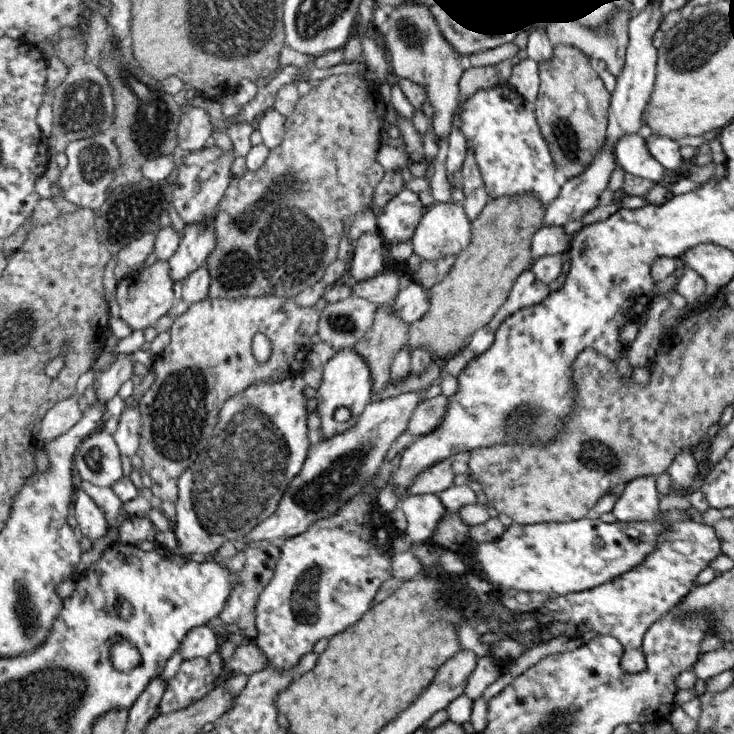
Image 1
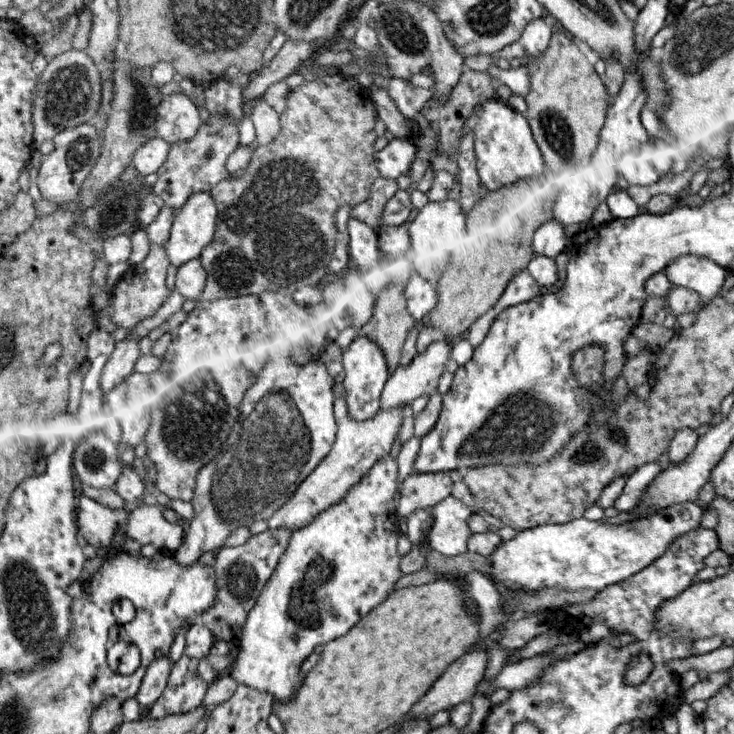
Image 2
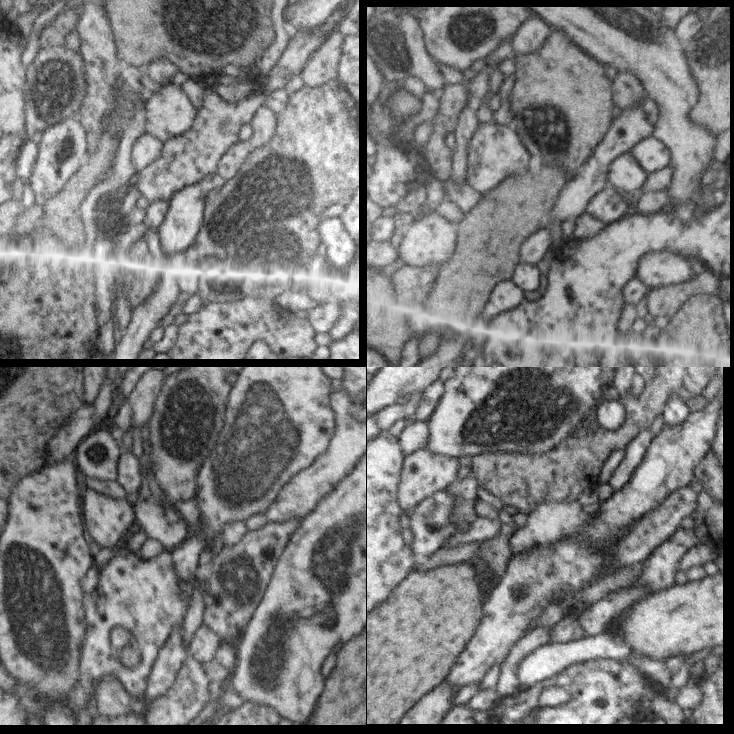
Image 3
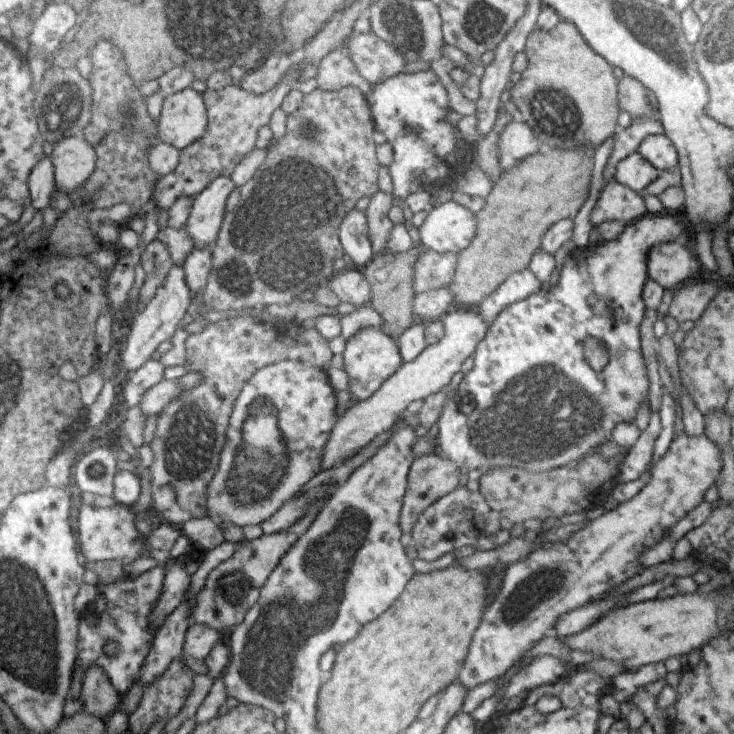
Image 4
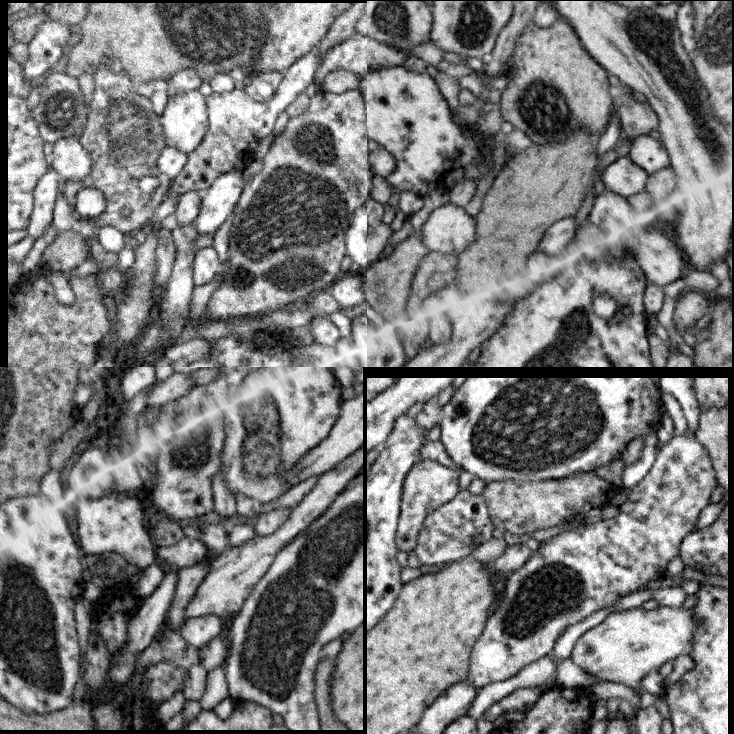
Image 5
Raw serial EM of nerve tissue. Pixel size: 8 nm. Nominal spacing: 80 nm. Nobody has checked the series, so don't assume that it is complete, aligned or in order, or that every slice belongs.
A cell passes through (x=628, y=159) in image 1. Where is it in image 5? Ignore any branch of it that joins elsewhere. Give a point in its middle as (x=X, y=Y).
(x=624, y=177)

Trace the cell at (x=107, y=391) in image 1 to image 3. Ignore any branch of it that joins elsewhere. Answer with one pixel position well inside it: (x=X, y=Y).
(x=149, y=316)

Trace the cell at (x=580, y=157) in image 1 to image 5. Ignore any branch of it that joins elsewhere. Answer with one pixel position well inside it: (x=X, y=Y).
(x=554, y=86)

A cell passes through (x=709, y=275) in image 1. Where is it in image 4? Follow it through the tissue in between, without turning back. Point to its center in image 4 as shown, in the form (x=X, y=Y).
(x=670, y=264)

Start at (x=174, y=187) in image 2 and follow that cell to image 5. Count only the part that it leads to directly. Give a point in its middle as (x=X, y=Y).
(x=238, y=123)

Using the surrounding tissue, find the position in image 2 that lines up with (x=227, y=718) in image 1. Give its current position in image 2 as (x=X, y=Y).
(x=218, y=721)

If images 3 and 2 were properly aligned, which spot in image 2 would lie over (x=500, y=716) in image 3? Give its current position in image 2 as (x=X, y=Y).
(x=494, y=726)

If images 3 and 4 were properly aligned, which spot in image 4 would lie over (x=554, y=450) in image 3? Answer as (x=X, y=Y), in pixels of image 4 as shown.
(x=562, y=463)

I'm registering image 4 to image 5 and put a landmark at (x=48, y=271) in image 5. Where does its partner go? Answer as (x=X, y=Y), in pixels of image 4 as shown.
(x=45, y=266)

